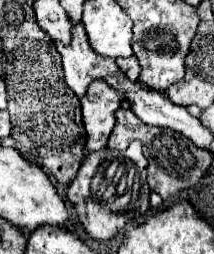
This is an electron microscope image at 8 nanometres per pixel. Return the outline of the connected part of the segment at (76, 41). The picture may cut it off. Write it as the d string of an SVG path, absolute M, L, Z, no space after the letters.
M76 24L72 28L72 44L62 46L56 44L56 50L62 56L64 76L68 88L82 98L86 94L86 88L92 80L102 76L120 76L120 88L126 88L128 80L122 76L122 70L112 58L104 58L88 44L88 36L84 32L82 24Z

